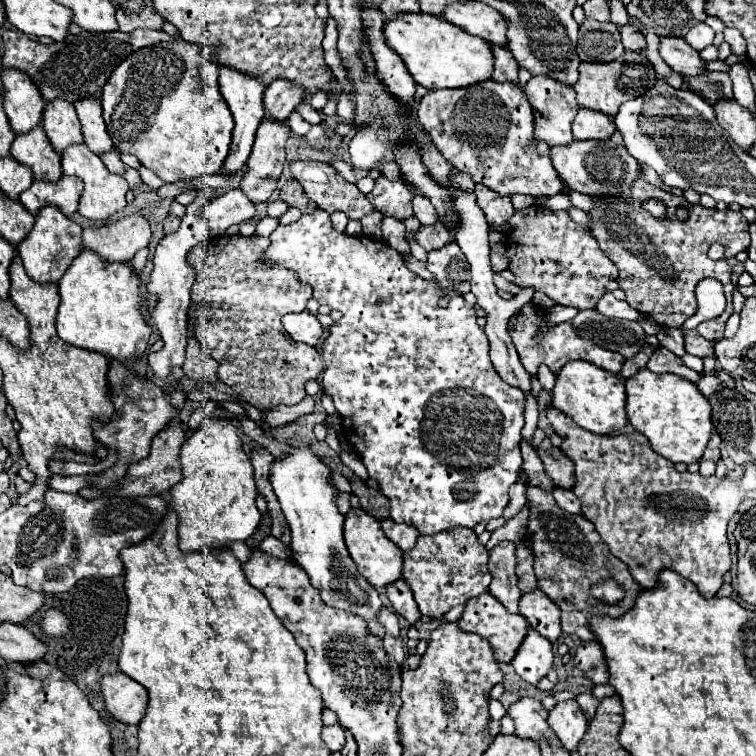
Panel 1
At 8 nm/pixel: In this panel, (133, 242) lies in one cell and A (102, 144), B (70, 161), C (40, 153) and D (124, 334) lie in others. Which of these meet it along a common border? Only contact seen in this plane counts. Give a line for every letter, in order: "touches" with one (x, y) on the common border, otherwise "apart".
A: apart
B: touches (100, 221)
C: apart
D: touches (103, 257)

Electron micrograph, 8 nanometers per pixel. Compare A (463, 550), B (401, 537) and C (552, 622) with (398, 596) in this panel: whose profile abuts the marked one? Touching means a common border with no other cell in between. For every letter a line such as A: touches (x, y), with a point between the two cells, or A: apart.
A: touches (413, 596)
B: apart
C: apart

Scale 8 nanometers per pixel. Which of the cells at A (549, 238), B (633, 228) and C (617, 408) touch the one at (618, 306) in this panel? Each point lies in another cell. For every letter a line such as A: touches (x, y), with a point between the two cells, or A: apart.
A: touches (599, 299)
B: touches (632, 307)
C: apart

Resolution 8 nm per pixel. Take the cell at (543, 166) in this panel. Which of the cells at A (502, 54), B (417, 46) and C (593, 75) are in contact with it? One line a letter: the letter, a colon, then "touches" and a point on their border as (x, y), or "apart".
A: touches (506, 81)
B: touches (460, 87)
C: apart

